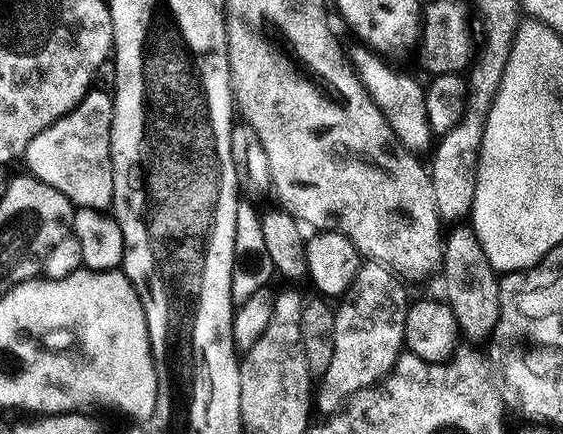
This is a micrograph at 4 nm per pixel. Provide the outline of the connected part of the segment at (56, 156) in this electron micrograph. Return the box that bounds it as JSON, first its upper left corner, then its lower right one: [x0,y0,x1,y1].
[21,89,115,213]

